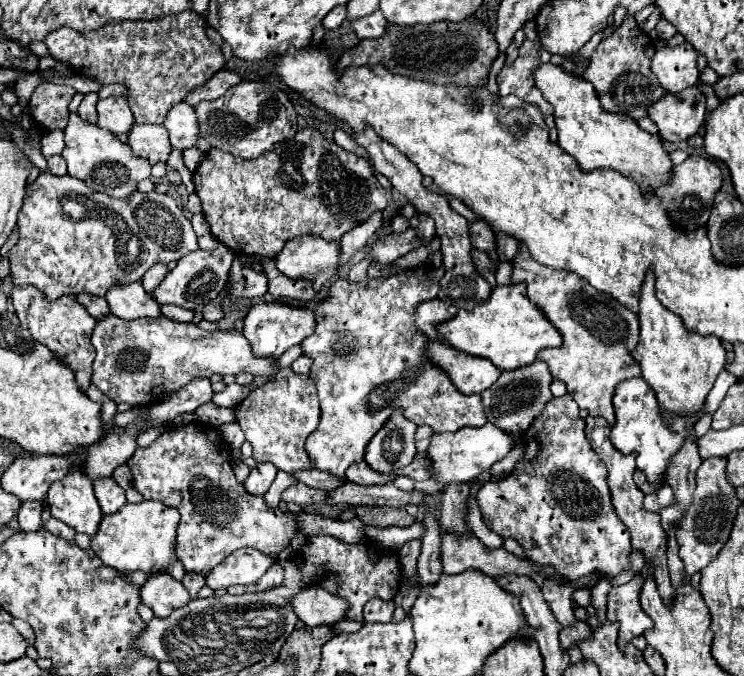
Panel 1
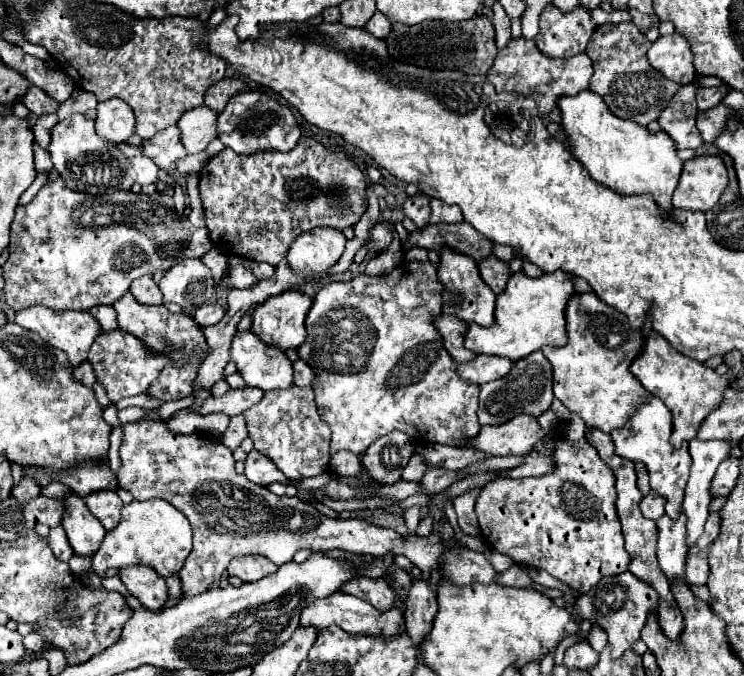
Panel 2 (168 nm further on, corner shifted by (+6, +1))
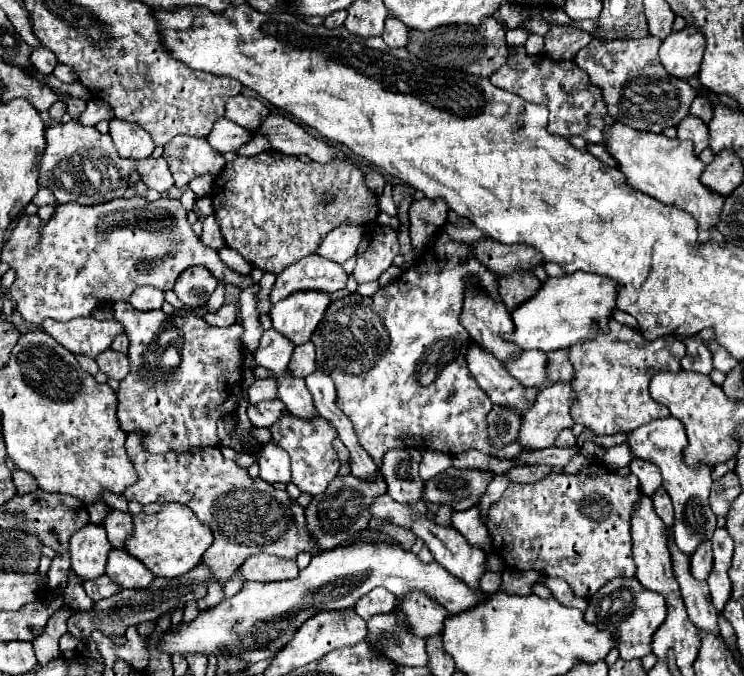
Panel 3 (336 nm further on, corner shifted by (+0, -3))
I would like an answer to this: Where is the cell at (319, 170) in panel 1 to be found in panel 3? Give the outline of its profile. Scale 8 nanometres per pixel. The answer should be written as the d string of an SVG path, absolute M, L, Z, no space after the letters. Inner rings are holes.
M268 150L268 152L262 152L262 154L250 156L250 158L238 156L230 164L226 164L224 170L214 178L214 184L212 184L212 204L214 204L214 216L216 216L218 224L220 224L220 230L222 230L222 236L224 236L226 246L232 248L232 250L236 250L236 252L240 252L252 266L256 266L256 268L260 268L264 272L276 272L276 274L280 274L288 264L292 264L292 262L296 262L296 260L300 260L300 258L304 258L308 254L314 254L314 250L320 244L320 240L330 230L334 230L336 226L348 224L348 222L352 222L356 226L368 226L378 216L378 196L372 190L368 190L368 186L364 182L364 172L358 166L348 164L344 160L332 160L328 164L320 164L320 162L308 162L306 164L306 162L302 162L296 156L286 156L286 154L280 154L276 150Z

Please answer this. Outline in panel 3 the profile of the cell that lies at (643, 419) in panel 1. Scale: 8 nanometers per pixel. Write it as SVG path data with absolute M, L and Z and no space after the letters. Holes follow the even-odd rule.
M672 416L662 418L662 420L652 420L652 422L636 428L632 432L628 432L626 444L630 446L632 456L654 462L662 470L662 486L674 504L672 530L674 530L676 546L684 554L692 554L700 542L712 538L712 534L716 530L716 516L712 518L712 510L708 504L708 494L710 494L710 484L712 484L710 468L708 466L690 468L684 462L684 448L686 448L684 424L680 424Z

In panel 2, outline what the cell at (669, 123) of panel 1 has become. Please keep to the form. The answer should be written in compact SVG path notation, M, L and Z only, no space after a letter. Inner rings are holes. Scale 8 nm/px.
M694 84L682 86L682 90L674 96L674 102L660 114L658 122L662 130L678 144L678 148L698 150L704 140L696 128L696 102L694 102Z

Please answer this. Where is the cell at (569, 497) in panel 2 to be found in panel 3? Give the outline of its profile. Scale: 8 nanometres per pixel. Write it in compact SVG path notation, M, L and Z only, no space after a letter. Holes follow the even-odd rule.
M596 460L594 466L584 466L578 474L548 474L534 484L508 486L502 498L490 506L486 528L492 536L494 552L504 558L506 566L516 570L536 570L550 578L562 578L576 596L588 600L612 578L632 578L636 572L630 550L630 514L638 498L640 488L634 474L612 474L606 464Z

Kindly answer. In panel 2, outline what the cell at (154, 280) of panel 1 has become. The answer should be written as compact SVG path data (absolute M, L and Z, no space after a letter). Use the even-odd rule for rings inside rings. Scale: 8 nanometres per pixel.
M146 274L138 278L138 282L132 282L130 292L140 304L162 304L162 294L160 288L154 284L152 274Z

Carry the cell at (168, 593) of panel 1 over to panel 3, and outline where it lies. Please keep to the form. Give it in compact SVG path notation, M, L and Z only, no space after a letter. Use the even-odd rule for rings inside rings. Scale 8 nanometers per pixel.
M110 550L108 564L106 564L106 574L112 578L112 582L120 584L122 588L128 590L148 590L152 586L154 574L136 558L132 558L124 550Z

